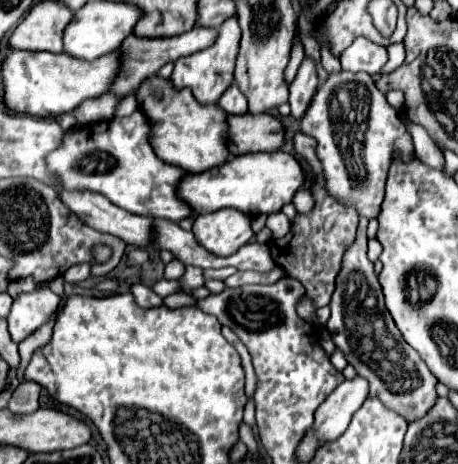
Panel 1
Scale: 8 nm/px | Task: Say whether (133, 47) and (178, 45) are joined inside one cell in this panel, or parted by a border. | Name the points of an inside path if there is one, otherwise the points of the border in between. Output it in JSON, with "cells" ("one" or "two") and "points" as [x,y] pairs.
{"cells":"one","points":[[155,46]]}

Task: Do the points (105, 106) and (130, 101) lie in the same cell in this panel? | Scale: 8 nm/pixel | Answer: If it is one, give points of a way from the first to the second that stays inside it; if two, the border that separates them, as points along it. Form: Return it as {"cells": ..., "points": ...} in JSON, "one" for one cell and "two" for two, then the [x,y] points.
{"cells":"two","points":[[114,117],[115,107],[120,103],[120,100],[122,98]]}

